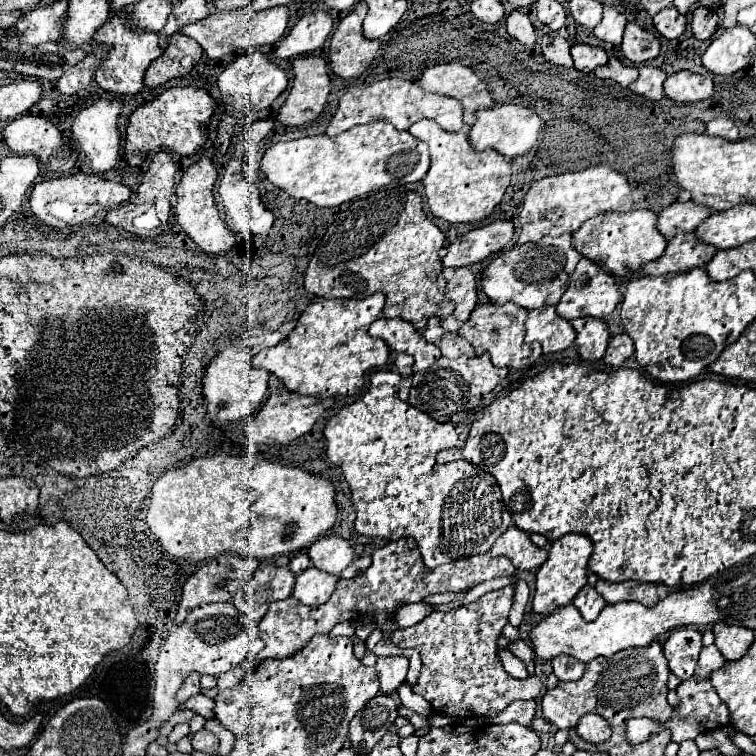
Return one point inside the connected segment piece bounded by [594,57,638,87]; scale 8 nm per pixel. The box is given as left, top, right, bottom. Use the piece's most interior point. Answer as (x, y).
(614, 70)

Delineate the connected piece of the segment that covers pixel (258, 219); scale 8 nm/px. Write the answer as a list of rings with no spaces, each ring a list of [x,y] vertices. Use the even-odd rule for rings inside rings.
[[[232,157],[228,161],[228,165],[224,167],[218,193],[220,193],[222,203],[226,207],[226,221],[238,233],[242,233],[242,235],[268,235],[268,231],[270,231],[270,227],[274,223],[274,215],[262,205],[256,185],[250,183],[250,181],[246,181],[246,177],[242,173],[242,159],[240,157]]]

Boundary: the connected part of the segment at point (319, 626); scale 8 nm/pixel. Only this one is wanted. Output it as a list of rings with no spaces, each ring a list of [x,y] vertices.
[[[414,539],[392,541],[374,551],[372,565],[364,573],[348,581],[340,579],[338,589],[330,597],[328,603],[318,605],[318,607],[308,607],[308,605],[302,605],[294,597],[274,601],[266,617],[260,621],[260,639],[266,643],[266,647],[256,655],[256,659],[264,661],[264,659],[282,659],[286,655],[294,655],[312,635],[328,633],[338,623],[344,623],[344,621],[356,623],[366,617],[372,619],[382,611],[394,613],[396,607],[400,607],[400,603],[418,603],[432,593],[444,593],[444,591],[458,593],[482,581],[490,581],[494,577],[514,575],[514,571],[516,569],[510,563],[510,559],[492,557],[490,553],[458,559],[454,563],[446,563],[428,571],[428,567],[422,563],[422,555]]]

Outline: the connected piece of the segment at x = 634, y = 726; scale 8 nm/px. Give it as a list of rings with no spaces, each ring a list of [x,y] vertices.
[[[630,719],[628,721],[628,741],[630,743],[642,743],[650,737],[650,733],[662,729],[660,723],[652,721],[652,719]]]

